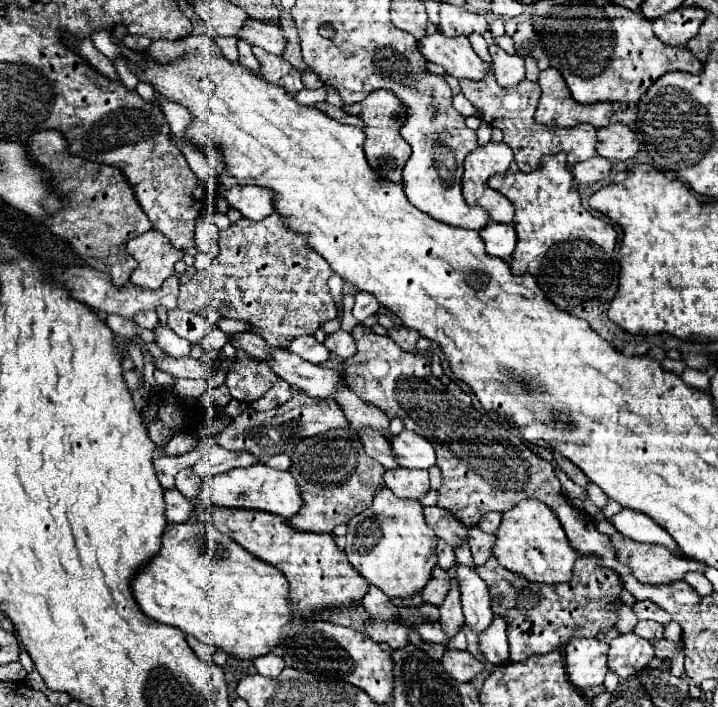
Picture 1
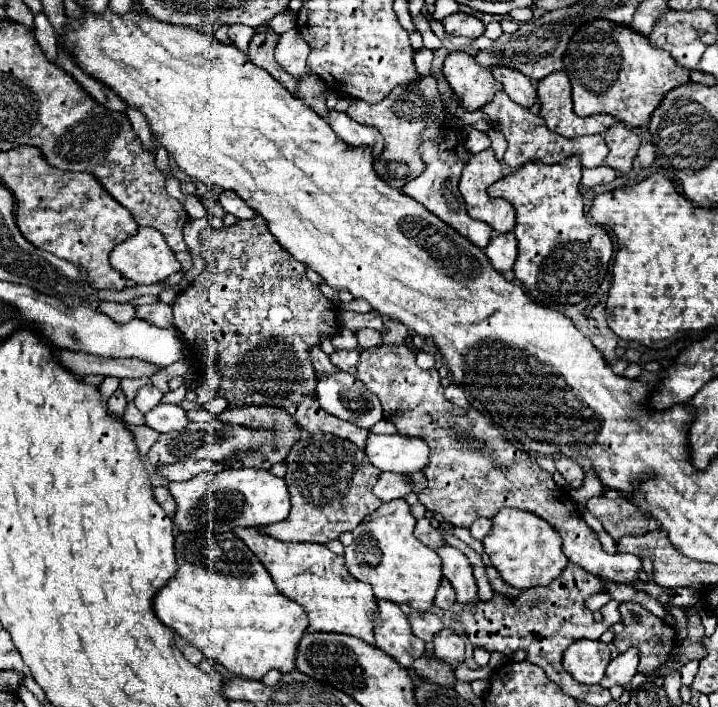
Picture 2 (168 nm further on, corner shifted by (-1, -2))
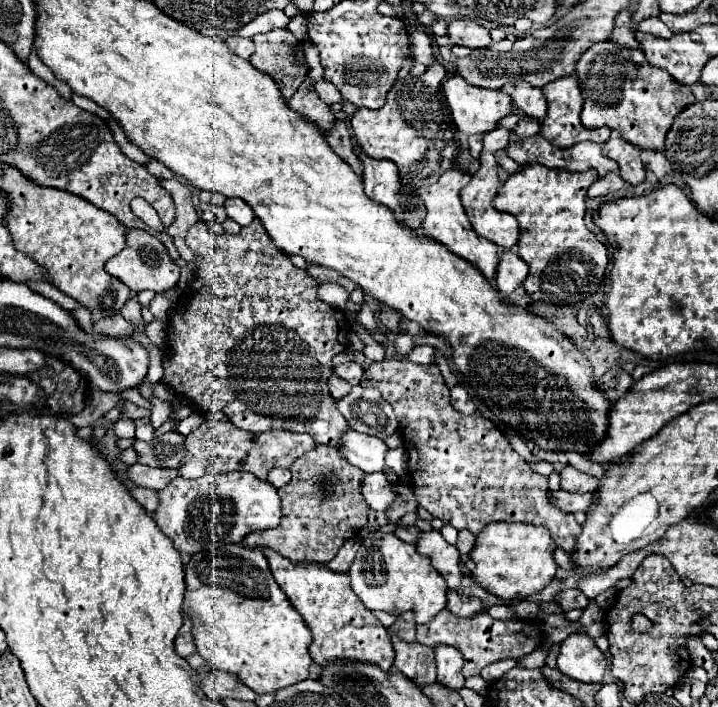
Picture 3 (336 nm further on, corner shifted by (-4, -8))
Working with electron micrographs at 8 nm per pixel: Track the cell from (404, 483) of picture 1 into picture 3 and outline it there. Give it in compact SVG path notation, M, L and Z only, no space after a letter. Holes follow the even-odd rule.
M370 473L364 479L362 485L362 495L366 499L366 503L376 511L376 513L386 513L388 507L394 503L396 493L394 493L394 485L390 483L386 473Z

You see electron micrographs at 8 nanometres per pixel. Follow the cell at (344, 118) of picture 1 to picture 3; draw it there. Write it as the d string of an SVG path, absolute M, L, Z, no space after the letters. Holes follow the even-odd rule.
M356 149L358 159L364 167L364 191L370 199L388 205L396 219L402 221L404 225L416 229L422 225L422 217L424 217L424 209L422 209L422 201L412 195L410 189L400 189L400 181L398 181L398 169L392 161L386 159L374 159L368 157L362 149Z

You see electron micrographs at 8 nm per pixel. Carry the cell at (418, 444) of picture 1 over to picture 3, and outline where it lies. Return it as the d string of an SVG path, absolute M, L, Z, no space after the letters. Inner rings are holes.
M348 431L344 437L344 445L340 447L342 457L346 457L352 465L360 467L364 473L378 473L386 469L386 453L388 445L372 435L362 435L356 431Z

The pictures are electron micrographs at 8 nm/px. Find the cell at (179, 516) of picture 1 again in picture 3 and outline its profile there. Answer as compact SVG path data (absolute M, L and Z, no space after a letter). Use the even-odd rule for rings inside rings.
M132 487L132 497L138 499L138 503L148 509L150 513L156 513L158 509L158 493L154 489L146 489L146 487Z

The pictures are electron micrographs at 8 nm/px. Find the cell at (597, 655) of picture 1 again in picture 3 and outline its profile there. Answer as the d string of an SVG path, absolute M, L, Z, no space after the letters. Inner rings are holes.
M572 633L560 643L558 671L582 683L602 683L608 659L584 633Z

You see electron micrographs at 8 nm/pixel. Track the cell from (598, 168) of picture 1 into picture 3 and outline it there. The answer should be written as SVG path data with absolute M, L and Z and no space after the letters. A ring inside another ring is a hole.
M610 173L606 177L600 177L598 181L594 181L588 189L588 197L600 197L600 195L608 195L614 193L618 189L624 187L624 179L618 173Z

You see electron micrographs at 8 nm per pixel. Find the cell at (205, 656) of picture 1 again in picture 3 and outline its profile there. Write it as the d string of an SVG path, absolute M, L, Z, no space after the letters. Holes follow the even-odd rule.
M186 617L184 619L184 625L180 627L180 631L178 631L178 635L176 635L176 651L178 651L178 655L182 657L182 659L188 659L190 655L194 655L196 653L196 645L194 645L194 641L192 641L192 633L190 633L190 629L192 629L192 625L190 625L190 619Z

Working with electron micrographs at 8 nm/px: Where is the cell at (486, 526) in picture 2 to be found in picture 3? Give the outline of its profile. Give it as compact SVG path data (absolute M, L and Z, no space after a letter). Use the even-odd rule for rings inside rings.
M462 529L462 531L458 533L458 543L456 543L456 547L458 547L460 553L470 553L470 551L474 549L474 543L476 543L476 535L474 535L474 533L470 533L470 531L466 531L466 529Z

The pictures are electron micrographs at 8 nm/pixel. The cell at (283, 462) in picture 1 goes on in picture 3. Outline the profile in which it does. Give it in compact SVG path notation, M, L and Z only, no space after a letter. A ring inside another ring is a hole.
M272 469L268 473L268 481L274 485L274 487L284 487L288 481L290 481L290 469Z

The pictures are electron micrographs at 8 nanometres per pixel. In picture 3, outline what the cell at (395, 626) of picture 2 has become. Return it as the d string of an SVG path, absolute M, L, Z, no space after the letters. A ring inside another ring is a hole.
M396 633L392 635L394 643L394 667L412 679L418 685L428 685L436 681L436 661L434 653L426 645L414 645L402 641Z

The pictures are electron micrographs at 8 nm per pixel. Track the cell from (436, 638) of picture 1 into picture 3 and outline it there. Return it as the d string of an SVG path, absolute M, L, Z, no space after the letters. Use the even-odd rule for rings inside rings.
M410 611L408 613L402 613L388 631L398 633L404 641L416 641L416 621L414 621L414 613L410 613Z

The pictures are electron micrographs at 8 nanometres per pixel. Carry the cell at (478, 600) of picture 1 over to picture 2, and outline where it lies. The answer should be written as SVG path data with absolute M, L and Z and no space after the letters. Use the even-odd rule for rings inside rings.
M441 545L435 549L435 553L443 561L443 575L449 579L457 593L459 603L473 601L477 597L477 583L473 579L473 567L469 559L451 545Z

